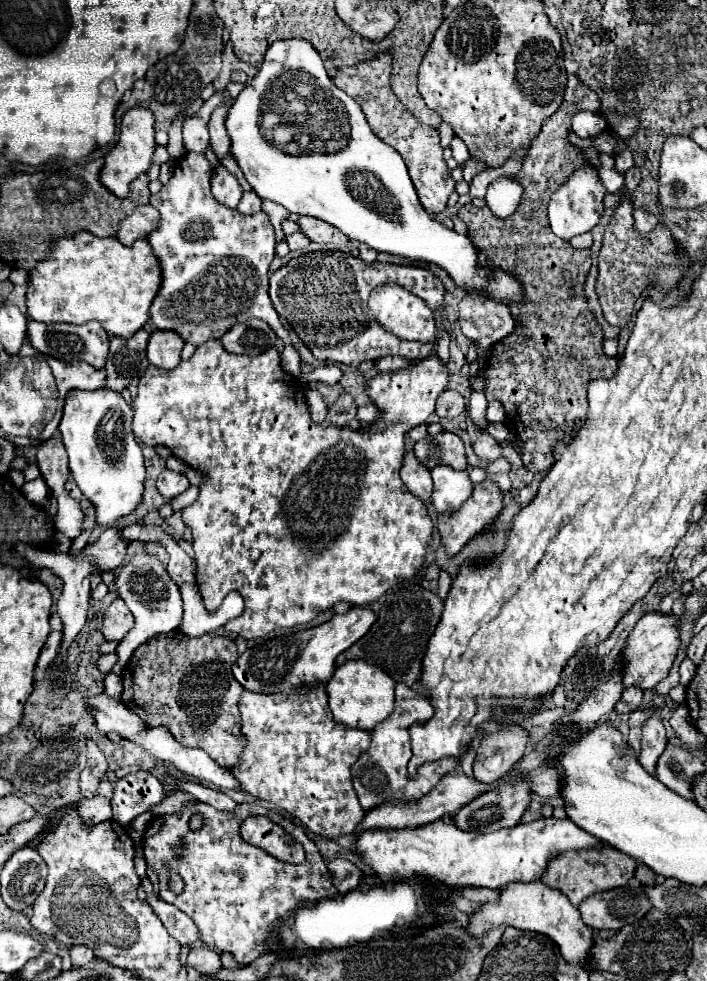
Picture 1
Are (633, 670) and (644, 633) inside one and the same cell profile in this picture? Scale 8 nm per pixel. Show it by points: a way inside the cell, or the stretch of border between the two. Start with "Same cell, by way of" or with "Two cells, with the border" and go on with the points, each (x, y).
Same cell, by way of (634, 652)

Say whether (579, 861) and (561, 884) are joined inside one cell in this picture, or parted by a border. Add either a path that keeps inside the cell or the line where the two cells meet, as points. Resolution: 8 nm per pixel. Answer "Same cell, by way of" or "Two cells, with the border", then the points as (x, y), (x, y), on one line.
Same cell, by way of (564, 883)

